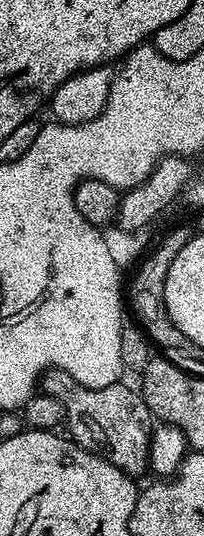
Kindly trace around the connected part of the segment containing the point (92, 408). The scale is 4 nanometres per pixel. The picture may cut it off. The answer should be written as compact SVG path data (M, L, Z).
M53 369L45 370L41 379L42 393L62 400L67 413L65 430L76 444L94 454L102 454L129 475L146 475L151 460L151 410L138 389L130 390L123 385L116 384L94 390L77 384L77 380L69 376L69 372Z

